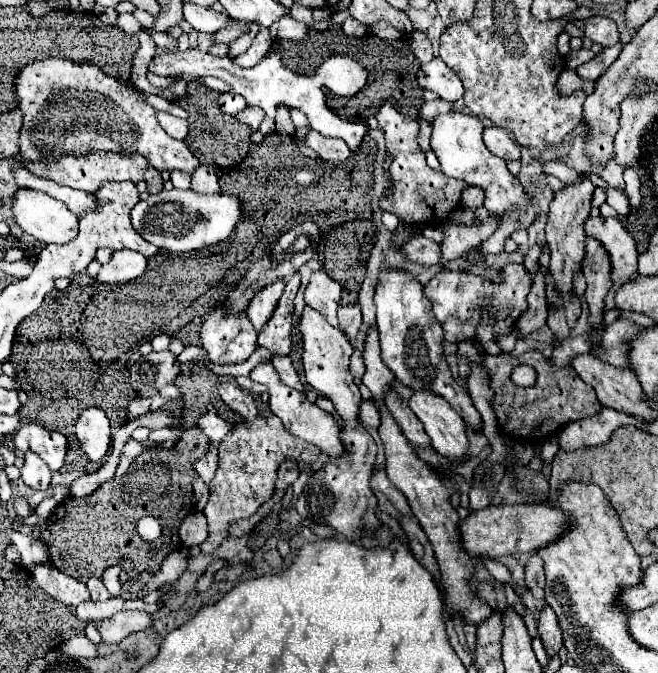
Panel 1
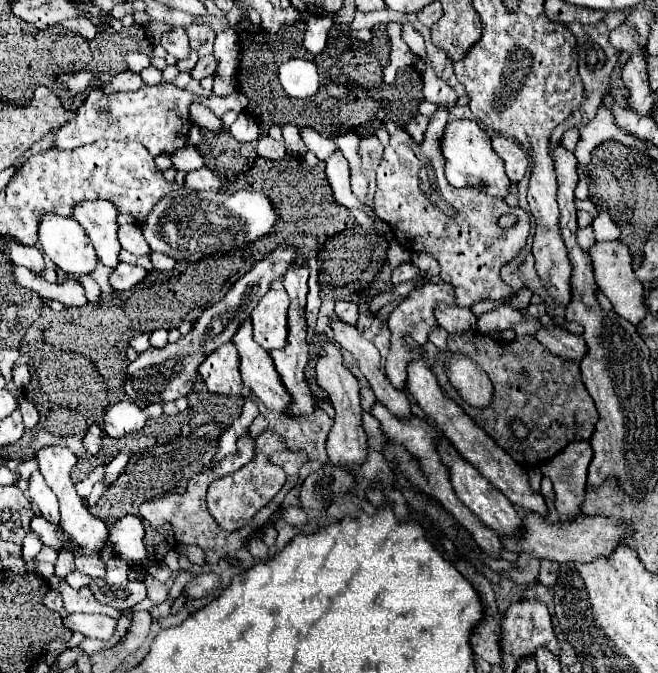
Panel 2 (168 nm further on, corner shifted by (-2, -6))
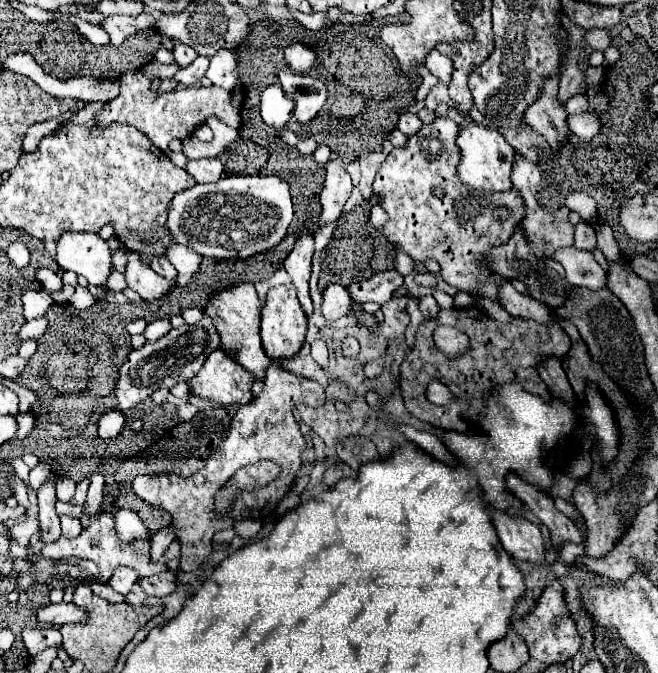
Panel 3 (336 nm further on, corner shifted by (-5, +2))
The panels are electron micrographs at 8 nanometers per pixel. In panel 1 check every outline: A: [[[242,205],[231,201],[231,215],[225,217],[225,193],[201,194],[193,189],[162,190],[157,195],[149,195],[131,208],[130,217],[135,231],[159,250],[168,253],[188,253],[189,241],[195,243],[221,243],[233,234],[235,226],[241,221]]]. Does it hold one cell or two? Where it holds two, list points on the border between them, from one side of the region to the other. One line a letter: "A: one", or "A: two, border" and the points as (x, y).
A: one

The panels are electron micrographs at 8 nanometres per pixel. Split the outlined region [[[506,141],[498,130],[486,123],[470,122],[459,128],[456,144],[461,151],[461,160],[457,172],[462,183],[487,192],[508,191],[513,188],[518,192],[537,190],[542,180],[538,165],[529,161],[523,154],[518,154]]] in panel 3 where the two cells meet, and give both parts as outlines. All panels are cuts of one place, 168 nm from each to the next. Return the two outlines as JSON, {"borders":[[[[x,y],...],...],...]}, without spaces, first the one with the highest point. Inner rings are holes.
{"borders":[[[[470,122],[459,128],[456,144],[461,151],[461,160],[457,166],[459,179],[470,188],[487,192],[501,192],[513,189],[511,174],[515,155],[518,153],[509,145],[503,135],[493,127]]],[[[517,154],[511,174],[511,183],[518,192],[523,190],[537,190],[542,180],[538,165],[529,161],[523,154]]]]}

